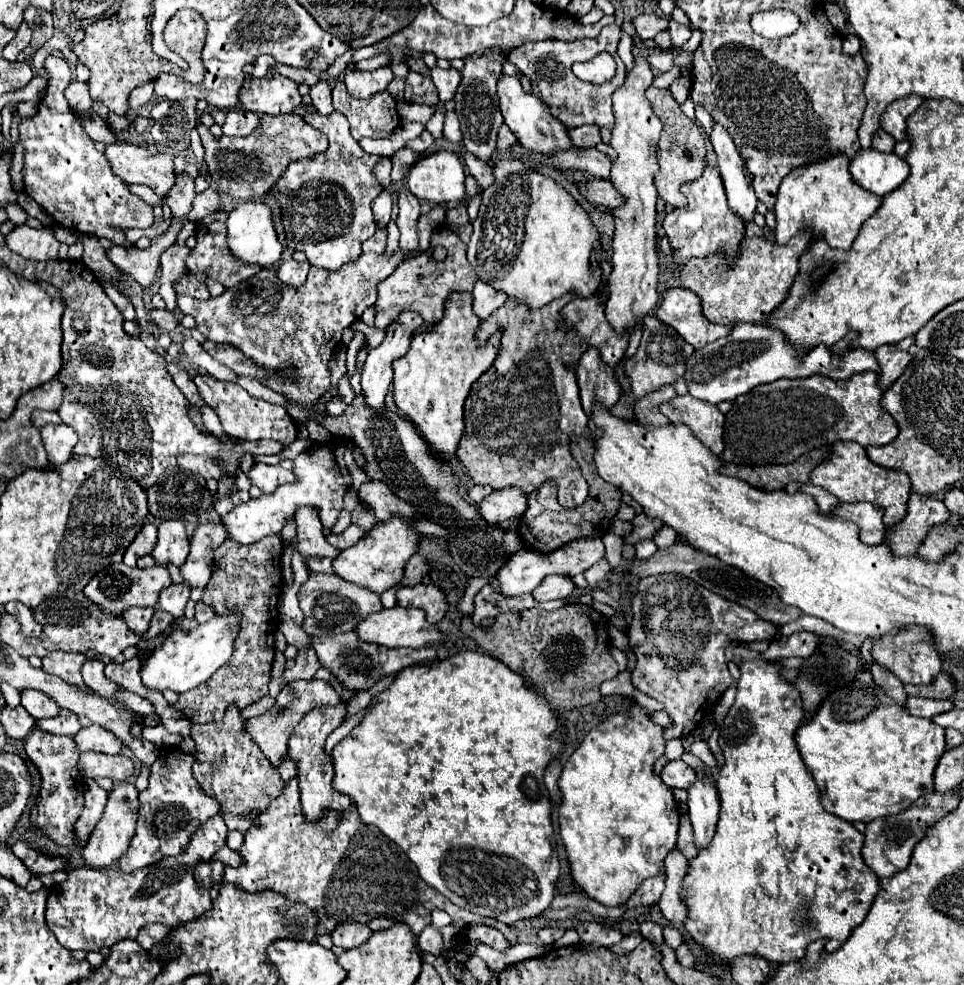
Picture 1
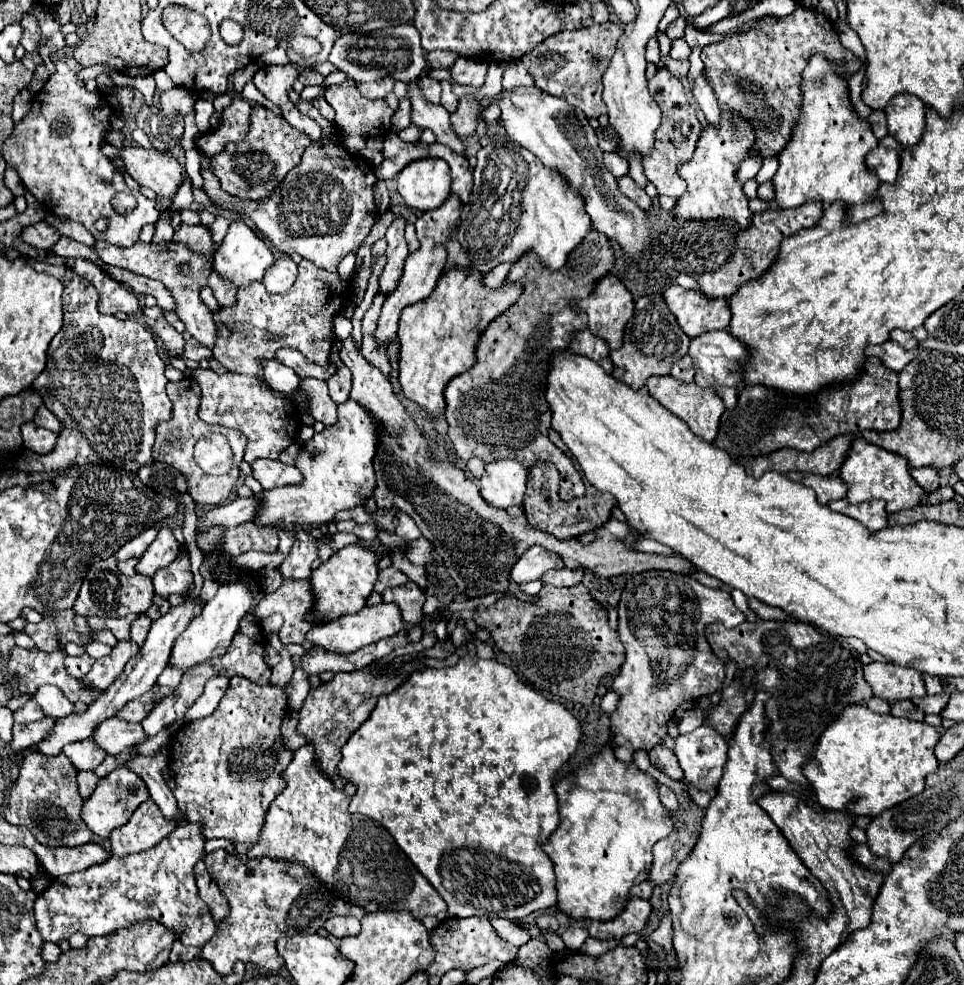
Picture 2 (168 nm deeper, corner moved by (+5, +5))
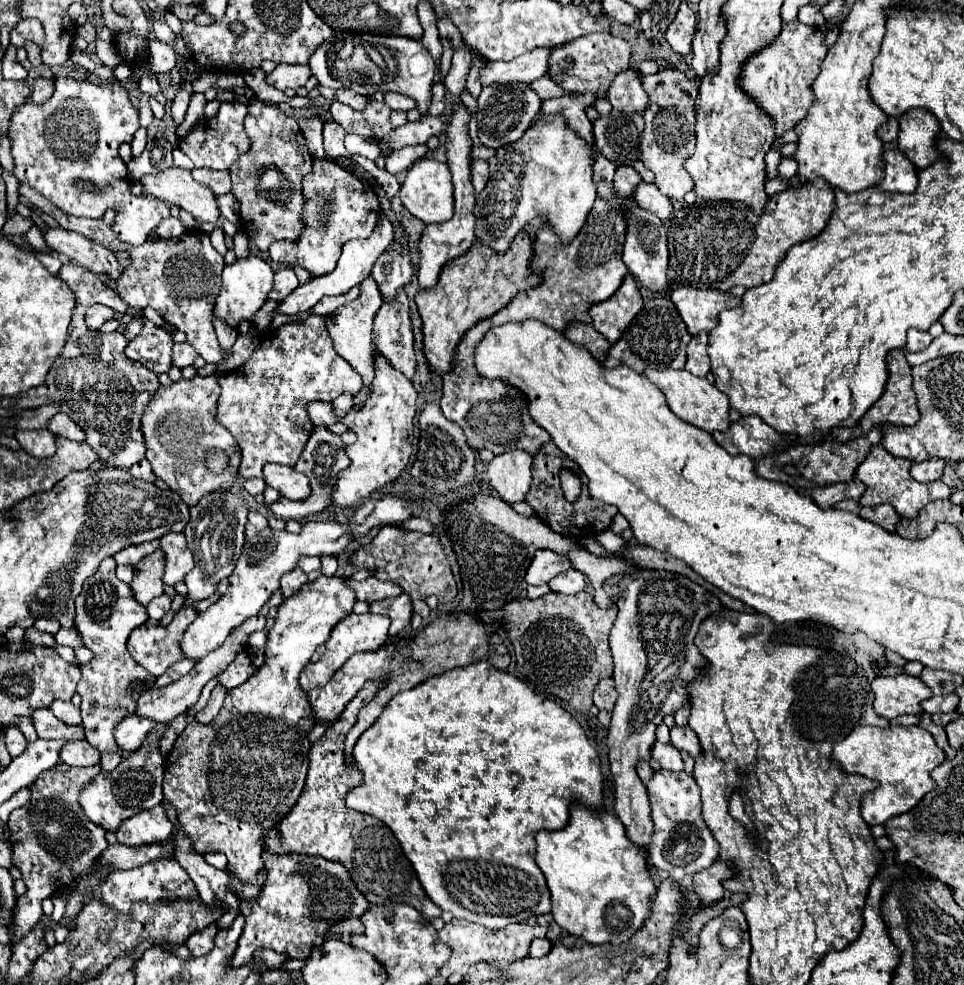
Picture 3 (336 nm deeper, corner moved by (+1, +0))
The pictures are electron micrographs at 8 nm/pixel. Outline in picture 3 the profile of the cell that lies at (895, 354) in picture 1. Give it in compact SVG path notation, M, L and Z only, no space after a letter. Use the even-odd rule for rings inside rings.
M912 328L908 332L908 344L906 344L906 350L908 352L922 352L934 338L928 334L928 332L922 332L922 330L916 330Z

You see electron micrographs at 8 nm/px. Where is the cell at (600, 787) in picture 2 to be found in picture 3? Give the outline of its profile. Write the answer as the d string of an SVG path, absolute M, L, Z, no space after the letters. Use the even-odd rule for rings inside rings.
M572 806L570 822L562 830L540 830L536 834L536 864L546 876L550 894L552 894L552 916L556 924L582 940L586 940L592 946L612 944L622 946L634 936L640 926L648 920L652 912L652 900L654 900L654 882L646 872L646 854L642 848L634 846L626 838L626 830L622 822L602 810L586 810L584 806Z

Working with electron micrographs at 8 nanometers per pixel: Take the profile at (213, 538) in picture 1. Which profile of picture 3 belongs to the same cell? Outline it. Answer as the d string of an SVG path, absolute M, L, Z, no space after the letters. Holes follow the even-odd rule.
M316 426L304 452L298 458L298 464L306 464L306 470L312 470L312 494L300 502L292 502L288 498L280 498L278 502L274 502L270 506L272 514L282 520L290 520L290 518L302 520L302 518L308 518L308 516L314 516L314 514L320 514L322 510L326 510L330 506L334 482L338 480L338 474L350 466L350 458L346 456L346 444L342 442L342 438L338 434L332 434L326 426Z

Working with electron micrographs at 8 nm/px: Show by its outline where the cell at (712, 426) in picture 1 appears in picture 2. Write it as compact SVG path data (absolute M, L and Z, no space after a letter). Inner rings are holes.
M670 375L664 377L650 377L646 381L648 393L668 411L672 411L676 417L680 417L694 435L702 437L704 441L712 443L716 433L718 433L718 425L720 425L720 415L724 413L724 403L722 399L716 395L714 389L700 389L698 385L690 383L690 385L682 385L676 379L672 379Z

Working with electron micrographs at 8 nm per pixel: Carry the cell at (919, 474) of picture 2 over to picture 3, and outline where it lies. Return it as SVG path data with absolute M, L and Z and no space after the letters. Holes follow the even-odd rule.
M928 458L926 462L914 462L910 474L918 482L934 482L934 480L940 480L942 470L944 470L942 458Z

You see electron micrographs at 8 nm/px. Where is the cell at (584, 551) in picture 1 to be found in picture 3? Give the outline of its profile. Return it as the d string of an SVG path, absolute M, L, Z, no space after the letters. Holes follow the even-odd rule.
M538 550L526 572L526 582L528 584L548 584L554 576L570 568L572 568L570 558L554 554L552 550Z

